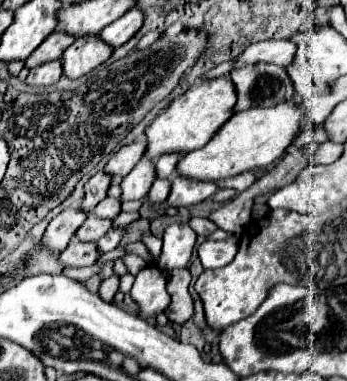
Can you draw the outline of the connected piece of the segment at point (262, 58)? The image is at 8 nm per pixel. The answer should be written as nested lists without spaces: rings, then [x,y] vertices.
[[[293,40],[255,42],[237,58],[235,68],[245,64],[257,64],[257,62],[273,62],[279,66],[291,66],[295,54],[297,54],[297,44]]]

